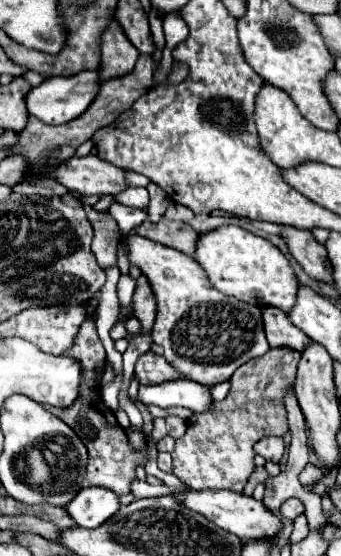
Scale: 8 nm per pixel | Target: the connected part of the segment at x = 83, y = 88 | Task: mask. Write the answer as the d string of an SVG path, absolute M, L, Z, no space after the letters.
M82 71L72 77L48 77L44 83L40 83L38 87L32 87L28 91L26 107L28 107L30 115L38 117L40 121L44 121L48 125L68 123L88 109L88 105L96 97L98 89L100 89L98 71Z

